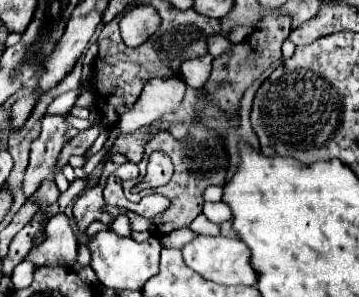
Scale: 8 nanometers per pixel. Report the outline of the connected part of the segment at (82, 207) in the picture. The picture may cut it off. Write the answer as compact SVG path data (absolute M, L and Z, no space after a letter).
M115 155L115 159L111 159L111 161L105 163L103 175L99 177L99 181L97 181L93 187L89 187L83 195L79 195L79 199L75 201L75 205L73 205L73 215L75 215L77 225L79 225L81 231L85 231L91 221L103 221L103 223L107 225L111 219L115 219L115 215L125 213L125 209L107 205L107 203L103 201L105 181L107 181L107 177L109 177L119 165L123 165L123 159L117 159L117 155Z

